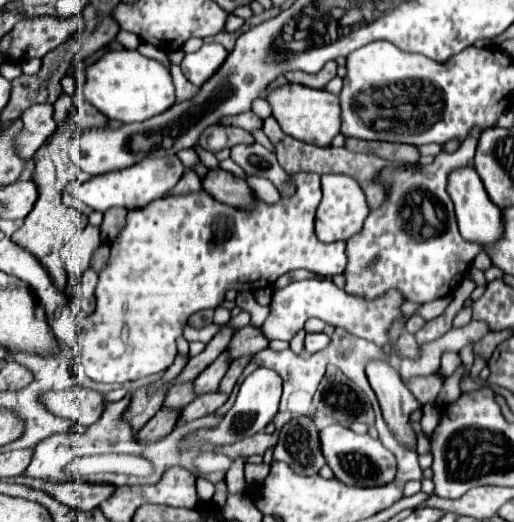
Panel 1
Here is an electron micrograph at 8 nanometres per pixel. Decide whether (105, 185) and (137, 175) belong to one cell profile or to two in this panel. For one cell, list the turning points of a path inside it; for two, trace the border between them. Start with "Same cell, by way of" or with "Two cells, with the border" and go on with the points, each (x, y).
Same cell, by way of (121, 180)

